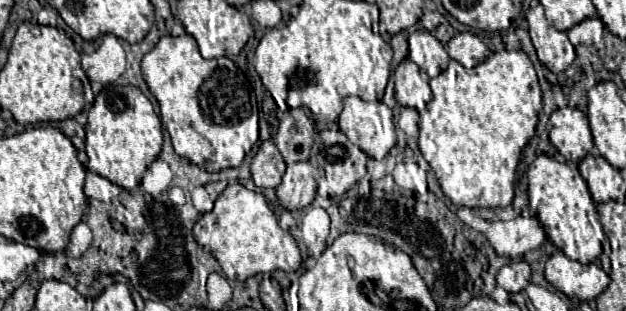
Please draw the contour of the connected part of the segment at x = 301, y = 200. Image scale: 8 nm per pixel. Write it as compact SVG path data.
M308 161L288 165L282 183L276 187L276 195L282 207L288 211L302 209L312 203L318 187L318 171Z

